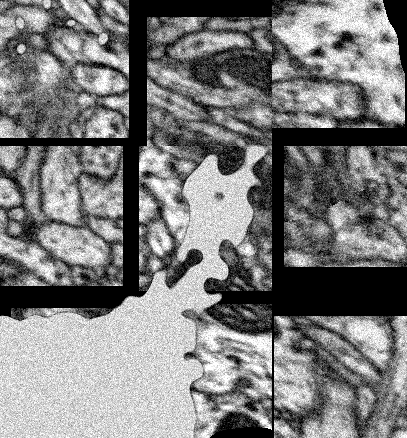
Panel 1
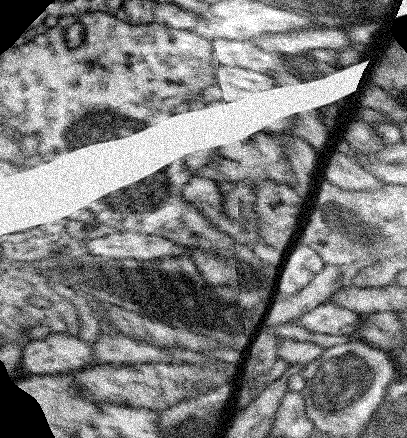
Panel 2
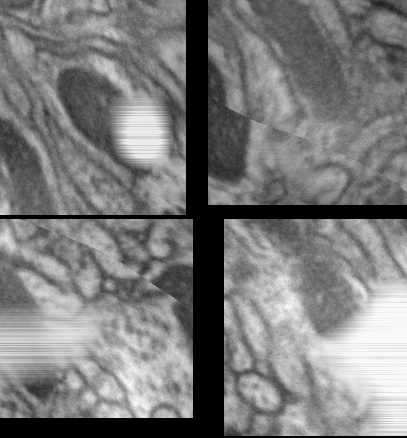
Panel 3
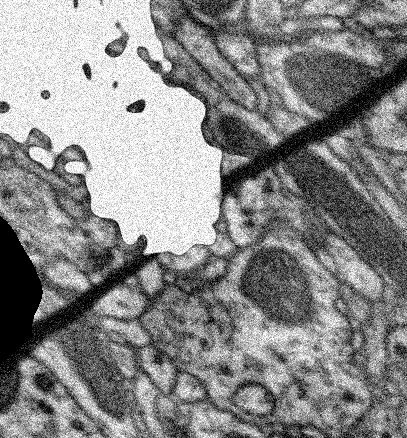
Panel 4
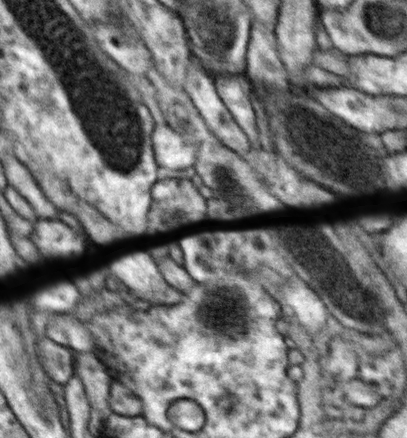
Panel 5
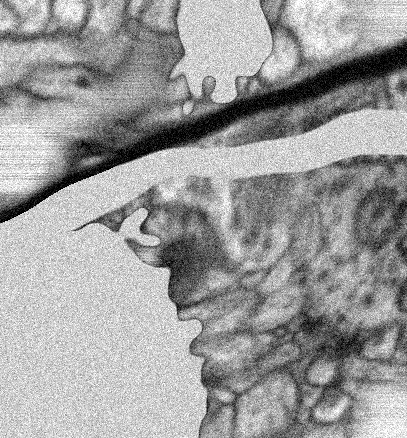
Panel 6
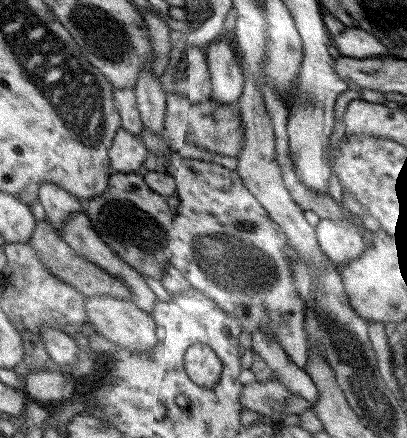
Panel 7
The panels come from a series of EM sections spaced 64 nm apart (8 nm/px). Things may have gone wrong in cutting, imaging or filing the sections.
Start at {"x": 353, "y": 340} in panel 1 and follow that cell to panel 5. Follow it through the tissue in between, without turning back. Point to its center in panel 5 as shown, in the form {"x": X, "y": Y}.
{"x": 341, "y": 365}

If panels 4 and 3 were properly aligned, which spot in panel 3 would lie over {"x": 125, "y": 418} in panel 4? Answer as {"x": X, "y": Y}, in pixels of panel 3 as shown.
{"x": 49, "y": 402}

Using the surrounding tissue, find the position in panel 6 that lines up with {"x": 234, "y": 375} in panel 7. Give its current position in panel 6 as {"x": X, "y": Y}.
{"x": 386, "y": 170}

